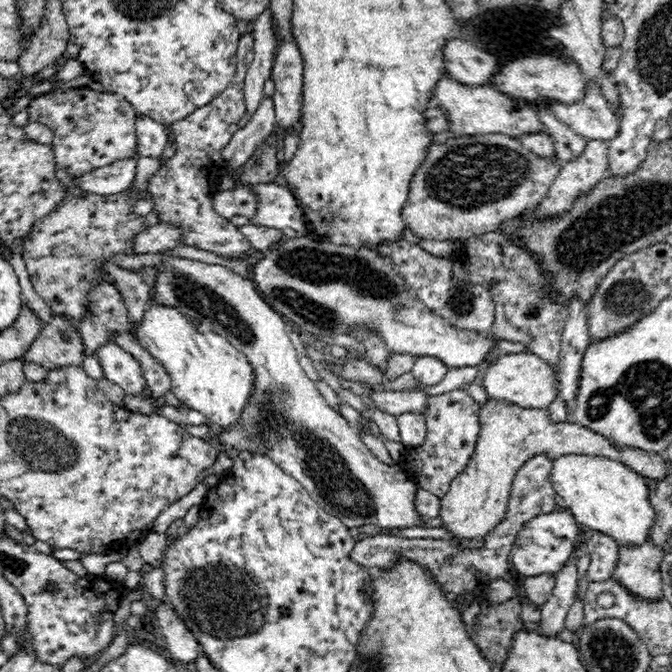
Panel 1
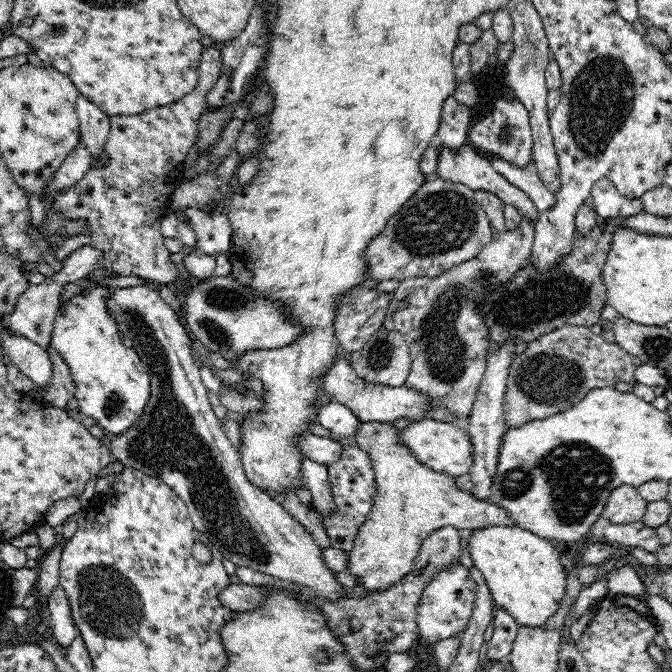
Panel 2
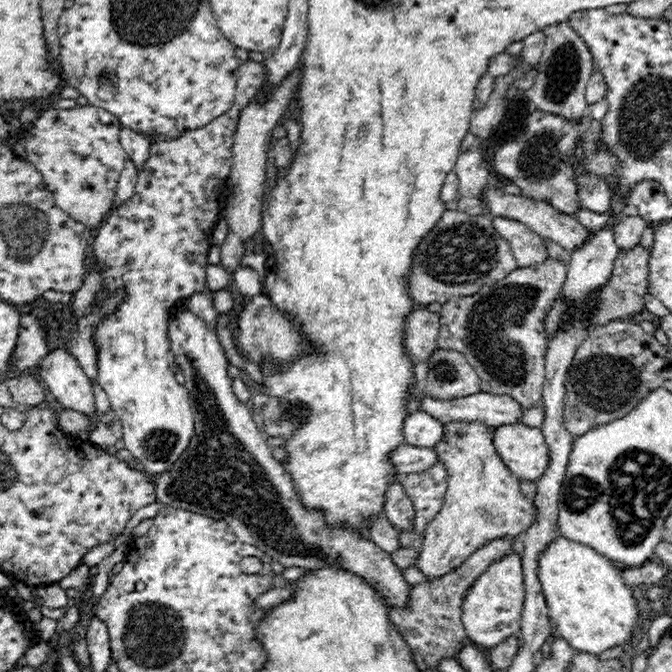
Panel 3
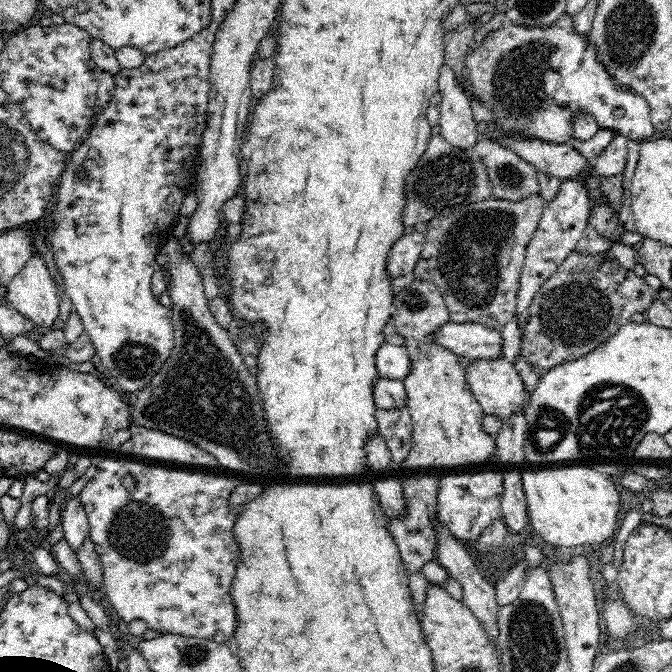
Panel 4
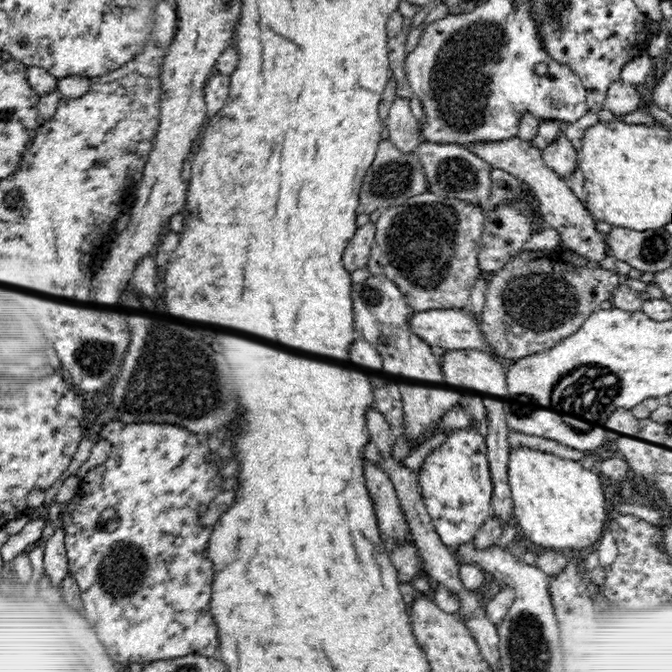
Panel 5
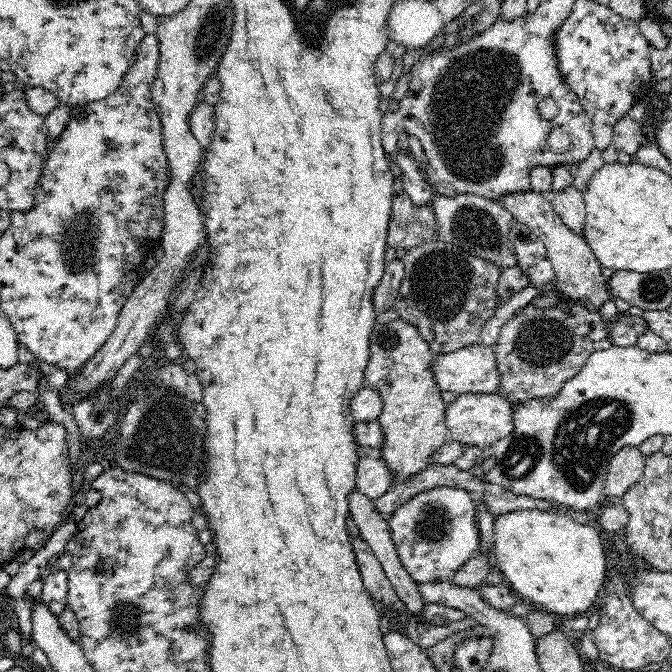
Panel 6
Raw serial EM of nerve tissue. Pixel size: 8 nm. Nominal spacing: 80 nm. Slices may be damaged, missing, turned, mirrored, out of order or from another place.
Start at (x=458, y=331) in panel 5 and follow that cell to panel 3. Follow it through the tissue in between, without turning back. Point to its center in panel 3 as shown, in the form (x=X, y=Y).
(x=496, y=411)

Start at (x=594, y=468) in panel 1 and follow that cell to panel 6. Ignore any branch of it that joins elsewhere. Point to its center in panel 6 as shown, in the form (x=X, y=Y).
(x=556, y=566)

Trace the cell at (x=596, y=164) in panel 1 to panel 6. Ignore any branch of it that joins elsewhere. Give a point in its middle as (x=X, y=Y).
(x=449, y=294)

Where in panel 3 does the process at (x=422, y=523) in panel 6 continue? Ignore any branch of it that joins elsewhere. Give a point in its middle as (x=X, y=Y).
(x=493, y=611)

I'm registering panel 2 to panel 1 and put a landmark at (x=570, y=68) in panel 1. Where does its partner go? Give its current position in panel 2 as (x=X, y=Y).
(x=519, y=121)

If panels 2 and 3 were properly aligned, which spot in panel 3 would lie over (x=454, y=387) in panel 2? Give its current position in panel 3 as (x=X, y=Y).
(x=521, y=393)

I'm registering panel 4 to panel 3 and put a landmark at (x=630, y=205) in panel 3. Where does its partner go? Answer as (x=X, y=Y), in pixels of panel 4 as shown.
(x=614, y=126)

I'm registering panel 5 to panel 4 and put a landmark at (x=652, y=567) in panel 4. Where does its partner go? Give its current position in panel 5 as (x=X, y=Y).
(x=641, y=558)

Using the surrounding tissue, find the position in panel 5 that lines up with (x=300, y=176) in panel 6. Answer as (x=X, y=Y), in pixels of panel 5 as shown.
(x=295, y=139)

